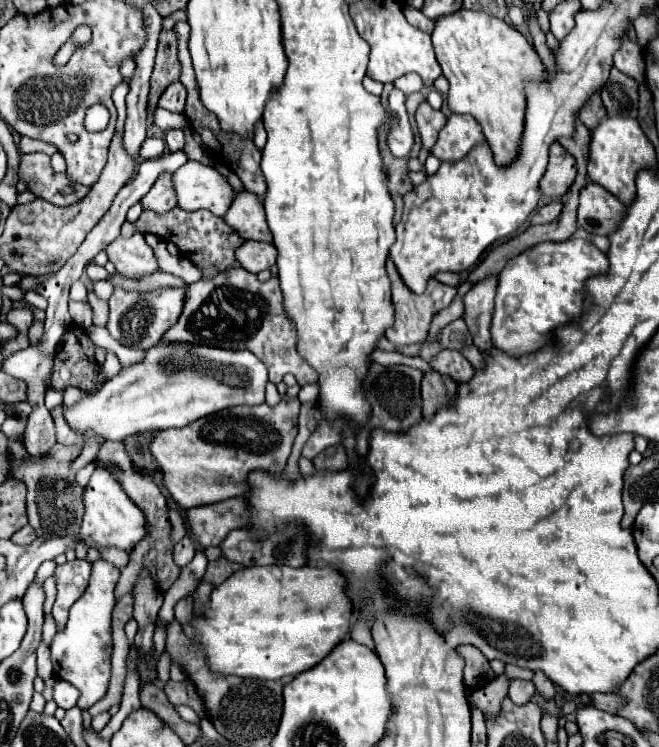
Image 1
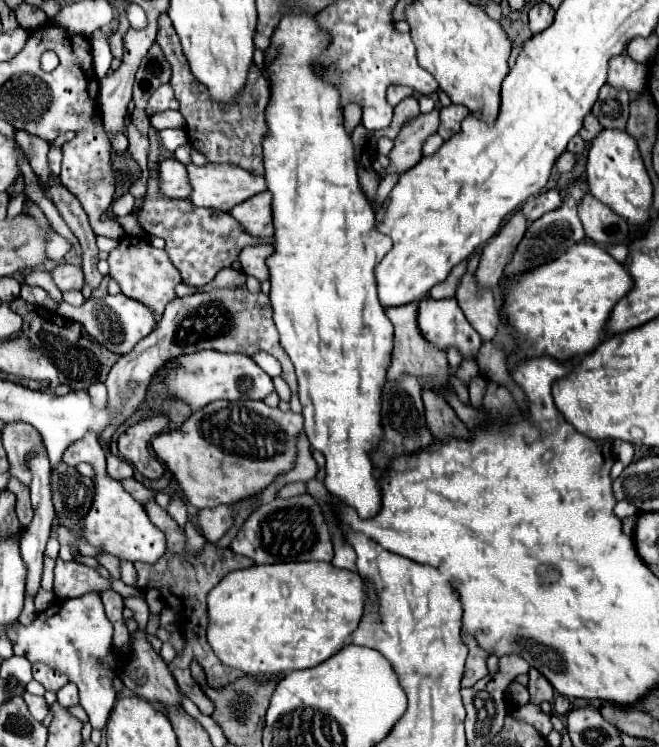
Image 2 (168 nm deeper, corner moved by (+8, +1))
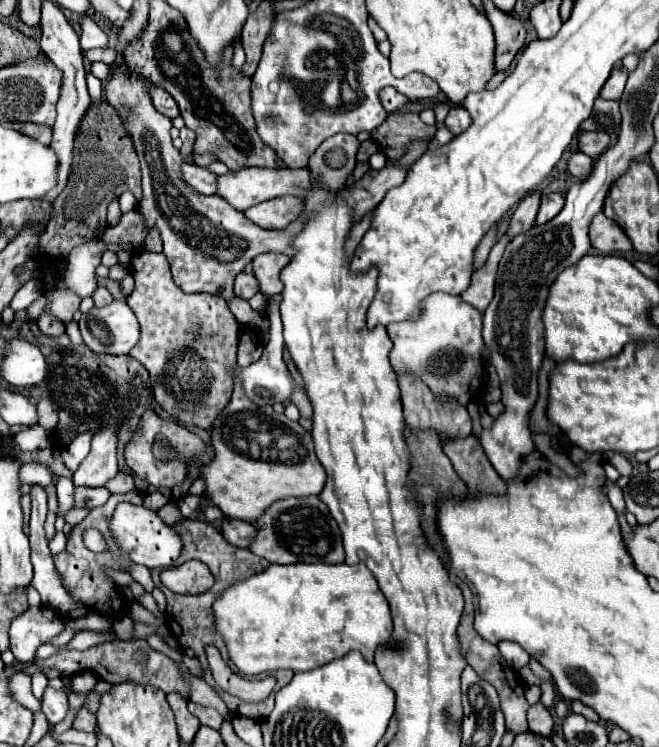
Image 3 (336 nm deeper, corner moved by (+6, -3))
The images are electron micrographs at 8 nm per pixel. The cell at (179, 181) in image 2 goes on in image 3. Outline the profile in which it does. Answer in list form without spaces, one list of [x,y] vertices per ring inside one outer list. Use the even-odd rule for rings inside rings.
[[[182,163],[182,179],[196,189],[202,195],[214,195],[214,187],[216,187],[216,175],[212,175],[208,169],[198,167],[198,165],[190,165],[190,163]]]

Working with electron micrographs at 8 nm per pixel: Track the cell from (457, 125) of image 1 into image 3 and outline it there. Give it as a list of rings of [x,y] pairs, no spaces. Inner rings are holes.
[[[452,107],[444,123],[446,123],[446,127],[450,129],[452,135],[458,135],[458,133],[468,129],[472,119],[470,119],[470,115],[468,115],[468,111],[464,107]]]

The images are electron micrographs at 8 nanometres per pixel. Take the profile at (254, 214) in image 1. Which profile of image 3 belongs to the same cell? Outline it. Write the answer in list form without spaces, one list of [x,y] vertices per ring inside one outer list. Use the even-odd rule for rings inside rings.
[[[284,195],[244,211],[244,215],[262,229],[284,229],[294,221],[294,197]]]

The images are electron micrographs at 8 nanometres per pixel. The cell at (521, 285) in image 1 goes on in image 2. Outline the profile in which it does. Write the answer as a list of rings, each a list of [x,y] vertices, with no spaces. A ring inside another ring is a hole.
[[[576,243],[560,259],[540,265],[508,285],[506,313],[516,327],[526,355],[548,355],[562,363],[594,351],[606,339],[606,323],[614,305],[634,287],[628,269],[594,243]]]

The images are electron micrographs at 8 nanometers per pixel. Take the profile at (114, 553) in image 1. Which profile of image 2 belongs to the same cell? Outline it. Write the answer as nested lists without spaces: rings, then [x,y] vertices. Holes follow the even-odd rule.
[[[120,561],[120,571],[122,571],[122,581],[126,585],[136,585],[136,569],[130,561]]]

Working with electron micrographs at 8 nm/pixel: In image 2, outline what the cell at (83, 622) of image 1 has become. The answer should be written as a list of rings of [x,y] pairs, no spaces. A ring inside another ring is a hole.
[[[100,593],[54,601],[46,611],[38,613],[30,625],[16,623],[16,627],[10,627],[8,639],[14,645],[14,655],[24,655],[30,663],[46,663],[68,675],[68,681],[76,683],[80,689],[80,705],[88,713],[92,729],[104,729],[116,701],[116,693],[112,689],[116,673],[100,665],[100,657],[106,657],[112,647],[112,623],[104,615]]]

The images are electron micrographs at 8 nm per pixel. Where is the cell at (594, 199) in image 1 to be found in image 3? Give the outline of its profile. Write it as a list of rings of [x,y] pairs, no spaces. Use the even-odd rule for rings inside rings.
[[[604,213],[594,215],[590,223],[590,241],[592,241],[592,247],[602,253],[614,253],[614,251],[626,253],[632,249],[628,235]]]

